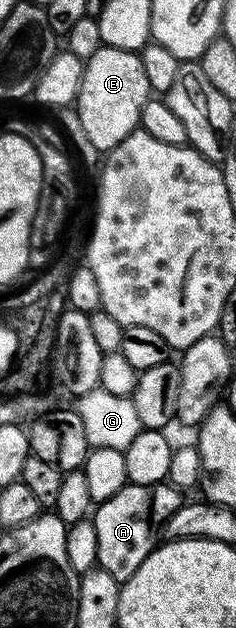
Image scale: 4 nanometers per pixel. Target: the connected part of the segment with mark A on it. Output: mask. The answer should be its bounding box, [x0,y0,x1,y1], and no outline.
[91,482,183,582]

